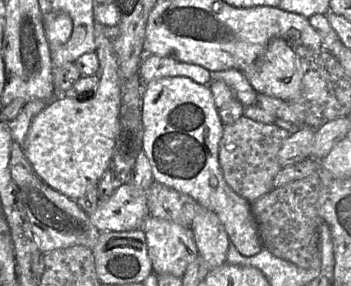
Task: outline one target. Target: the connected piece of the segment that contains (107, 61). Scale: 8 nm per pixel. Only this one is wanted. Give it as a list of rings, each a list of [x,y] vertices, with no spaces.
[[[95,21],[94,39],[99,60],[99,83],[92,93],[82,95],[82,99],[56,97],[34,116],[26,134],[23,150],[33,172],[51,188],[66,197],[77,200],[89,187],[98,184],[112,157],[115,137],[119,128],[121,111],[121,82],[118,63],[112,41],[104,32],[105,26]]]

